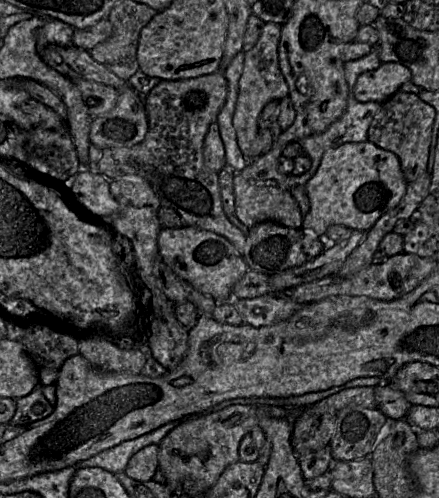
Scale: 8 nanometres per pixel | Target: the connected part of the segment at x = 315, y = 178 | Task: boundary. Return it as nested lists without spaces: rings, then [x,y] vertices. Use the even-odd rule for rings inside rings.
[[[364,142],[345,143],[324,153],[315,174],[307,181],[305,191],[309,199],[309,211],[303,216],[302,228],[318,238],[325,239],[327,228],[341,224],[353,230],[368,231],[385,213],[396,207],[407,189],[400,162],[396,154]]]

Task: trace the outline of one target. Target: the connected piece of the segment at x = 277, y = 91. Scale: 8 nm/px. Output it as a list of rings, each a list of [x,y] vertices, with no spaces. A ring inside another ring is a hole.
[[[266,22],[255,46],[244,51],[244,68],[239,80],[233,126],[236,131],[238,146],[248,162],[258,158],[251,156],[251,145],[258,134],[258,120],[262,110],[271,101],[280,101],[289,93],[288,84],[280,70],[278,58],[282,27],[278,23]]]

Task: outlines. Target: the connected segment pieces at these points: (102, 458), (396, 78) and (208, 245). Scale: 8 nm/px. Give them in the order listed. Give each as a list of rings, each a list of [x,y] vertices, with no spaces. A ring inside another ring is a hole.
[[[191,415],[172,421],[149,433],[132,440],[124,441],[112,448],[106,449],[86,460],[75,464],[76,469],[86,467],[100,467],[113,474],[125,471],[130,458],[142,448],[151,444],[160,444],[164,437],[177,426],[195,419],[201,415]]]
[[[396,62],[381,63],[377,69],[363,72],[354,87],[358,101],[384,103],[397,93],[400,87],[411,81],[411,71]]]
[[[192,226],[162,228],[157,239],[161,259],[198,291],[217,301],[232,299],[234,284],[249,269],[242,255],[223,236]]]

